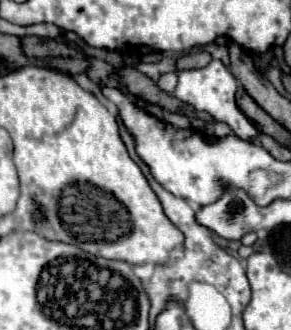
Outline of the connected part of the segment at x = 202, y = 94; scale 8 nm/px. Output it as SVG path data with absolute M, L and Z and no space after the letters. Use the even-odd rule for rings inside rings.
M213 60L211 64L207 64L205 68L199 68L199 70L181 70L179 72L179 84L175 86L175 92L173 96L177 100L181 100L183 104L189 104L193 106L195 110L199 112L207 112L209 116L213 116L213 120L217 122L225 122L233 134L241 140L247 140L247 142L255 142L255 138L261 134L257 130L257 126L237 108L235 104L235 92L237 92L237 80L235 76L229 72L229 68L219 62L219 60Z

